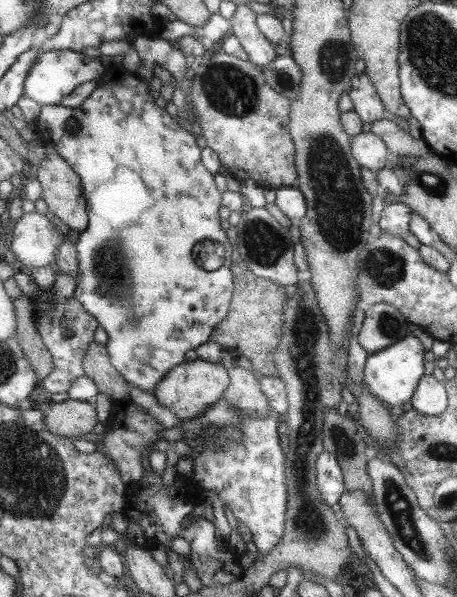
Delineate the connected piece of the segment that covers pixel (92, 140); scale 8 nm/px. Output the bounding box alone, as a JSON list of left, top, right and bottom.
[35,62,234,393]

